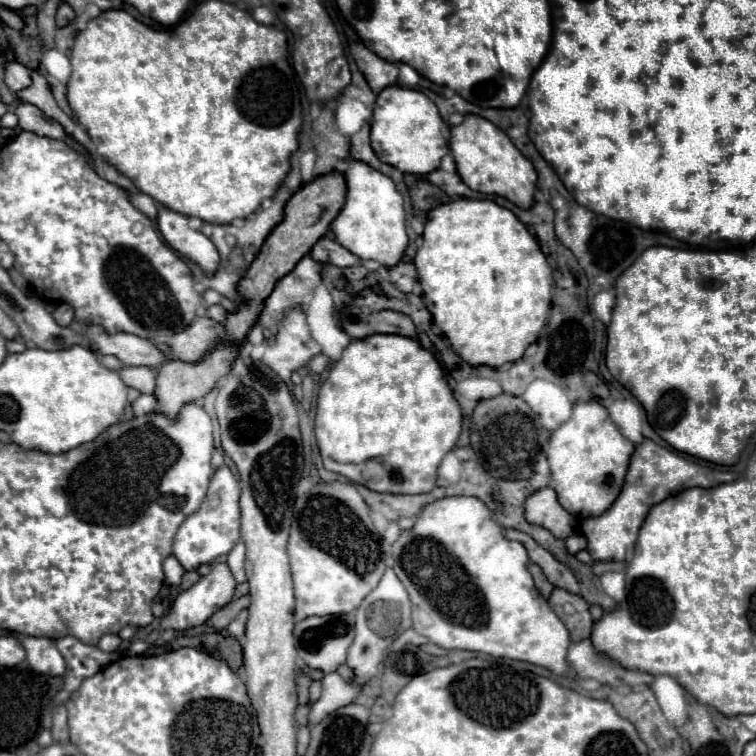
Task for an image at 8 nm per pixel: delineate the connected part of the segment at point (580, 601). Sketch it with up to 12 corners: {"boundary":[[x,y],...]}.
{"boundary":[[553,589],[549,605],[569,629],[571,641],[591,635],[589,603]]}

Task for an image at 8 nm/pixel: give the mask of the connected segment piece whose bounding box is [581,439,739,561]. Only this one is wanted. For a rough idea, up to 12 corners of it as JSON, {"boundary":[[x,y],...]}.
{"boundary":[[651,439],[635,447],[625,487],[581,521],[595,561],[623,561],[649,509],[739,473],[701,467]]}

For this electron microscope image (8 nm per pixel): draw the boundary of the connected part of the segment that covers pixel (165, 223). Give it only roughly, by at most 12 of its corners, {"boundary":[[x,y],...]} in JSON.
{"boundary":[[159,211],[165,241],[213,277],[221,265],[217,247],[187,227],[187,217]]}

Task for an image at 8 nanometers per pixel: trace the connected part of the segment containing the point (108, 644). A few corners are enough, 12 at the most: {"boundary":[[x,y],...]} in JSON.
{"boundary":[[105,635],[99,649],[113,653],[121,645],[119,635]]}

